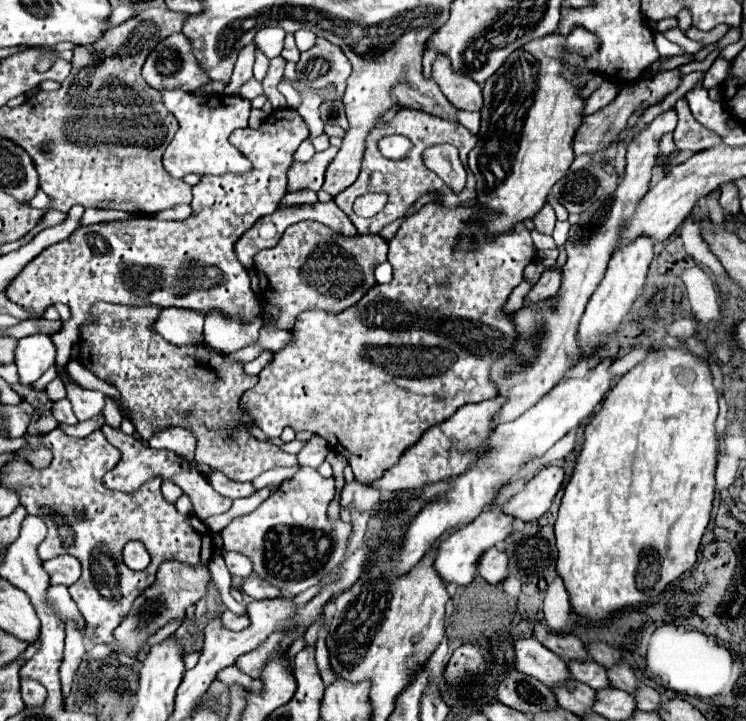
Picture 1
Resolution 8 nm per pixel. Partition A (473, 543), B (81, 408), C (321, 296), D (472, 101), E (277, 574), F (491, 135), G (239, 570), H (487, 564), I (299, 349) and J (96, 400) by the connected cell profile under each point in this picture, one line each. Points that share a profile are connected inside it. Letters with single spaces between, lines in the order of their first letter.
A
B J
C
D
E
F
G
H
I

